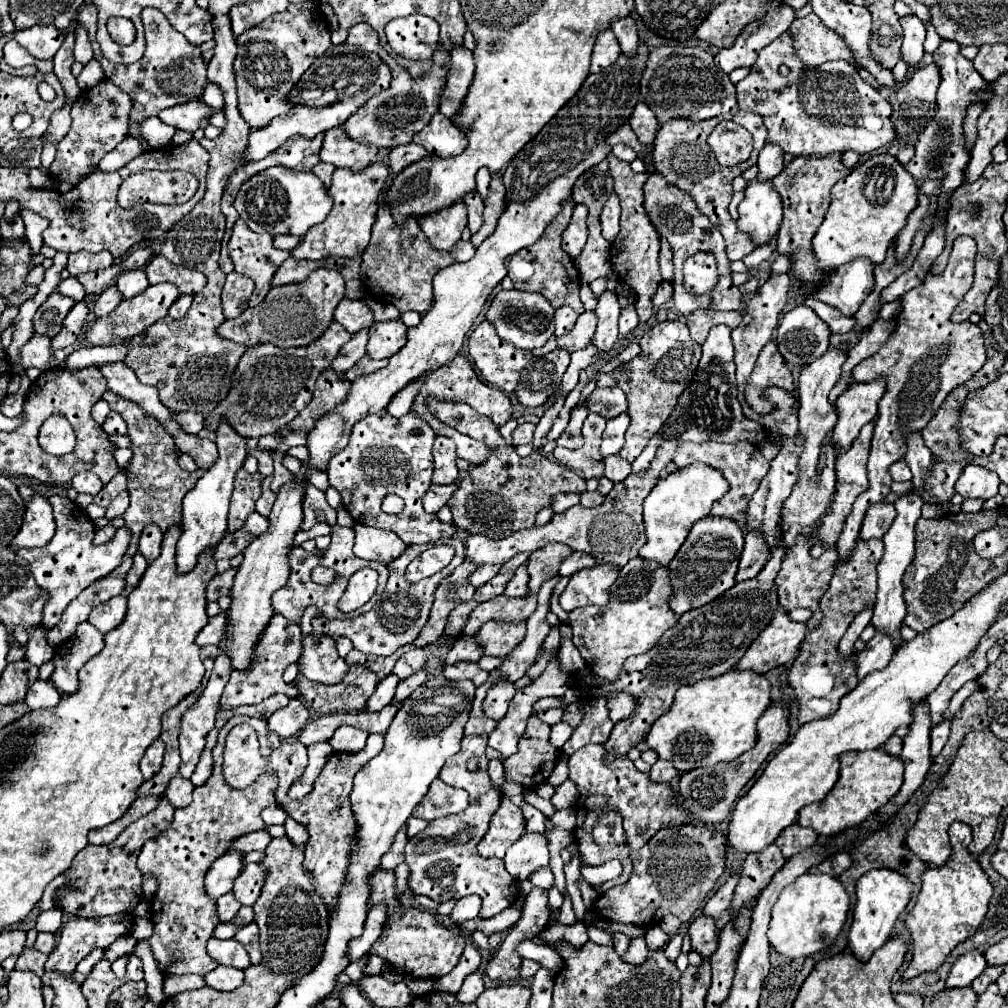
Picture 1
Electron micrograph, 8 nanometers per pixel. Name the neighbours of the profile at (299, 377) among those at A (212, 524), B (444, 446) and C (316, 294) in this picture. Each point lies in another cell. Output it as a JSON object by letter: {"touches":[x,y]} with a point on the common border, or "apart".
{"A":{"touches":[231,426]},"B":"apart","C":{"touches":[292,346]}}

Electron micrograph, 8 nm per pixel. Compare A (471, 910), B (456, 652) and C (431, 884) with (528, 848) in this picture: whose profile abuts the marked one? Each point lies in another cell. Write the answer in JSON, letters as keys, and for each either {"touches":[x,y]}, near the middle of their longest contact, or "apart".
{"A":"apart","B":"apart","C":{"touches":[509,872]}}

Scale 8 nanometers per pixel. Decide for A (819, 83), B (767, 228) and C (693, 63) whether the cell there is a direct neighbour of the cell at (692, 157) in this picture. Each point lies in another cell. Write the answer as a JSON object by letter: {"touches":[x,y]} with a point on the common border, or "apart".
{"A":{"touches":[762,119]},"B":{"touches":[747,233]},"C":{"touches":[704,118]}}

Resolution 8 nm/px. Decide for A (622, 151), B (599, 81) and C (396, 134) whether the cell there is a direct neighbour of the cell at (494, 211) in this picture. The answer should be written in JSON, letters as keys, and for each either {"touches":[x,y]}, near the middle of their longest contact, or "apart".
{"A":"apart","B":{"touches":[500,214]},"C":"apart"}

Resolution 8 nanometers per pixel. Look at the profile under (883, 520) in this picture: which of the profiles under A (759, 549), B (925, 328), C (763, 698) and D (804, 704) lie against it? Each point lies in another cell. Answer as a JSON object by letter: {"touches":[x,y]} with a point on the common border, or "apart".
{"A":"apart","B":{"touches":[865,515]},"C":"apart","D":{"touches":[869,539]}}

